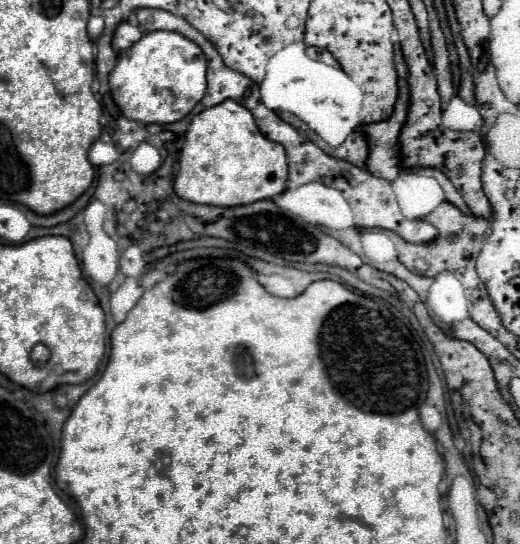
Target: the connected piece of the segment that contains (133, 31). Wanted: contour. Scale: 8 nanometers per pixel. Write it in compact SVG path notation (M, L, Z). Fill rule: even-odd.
M124 21L124 23L118 25L118 29L114 33L112 47L114 47L114 51L124 51L130 45L134 45L140 37L142 37L142 31L136 25L130 25L128 21Z

